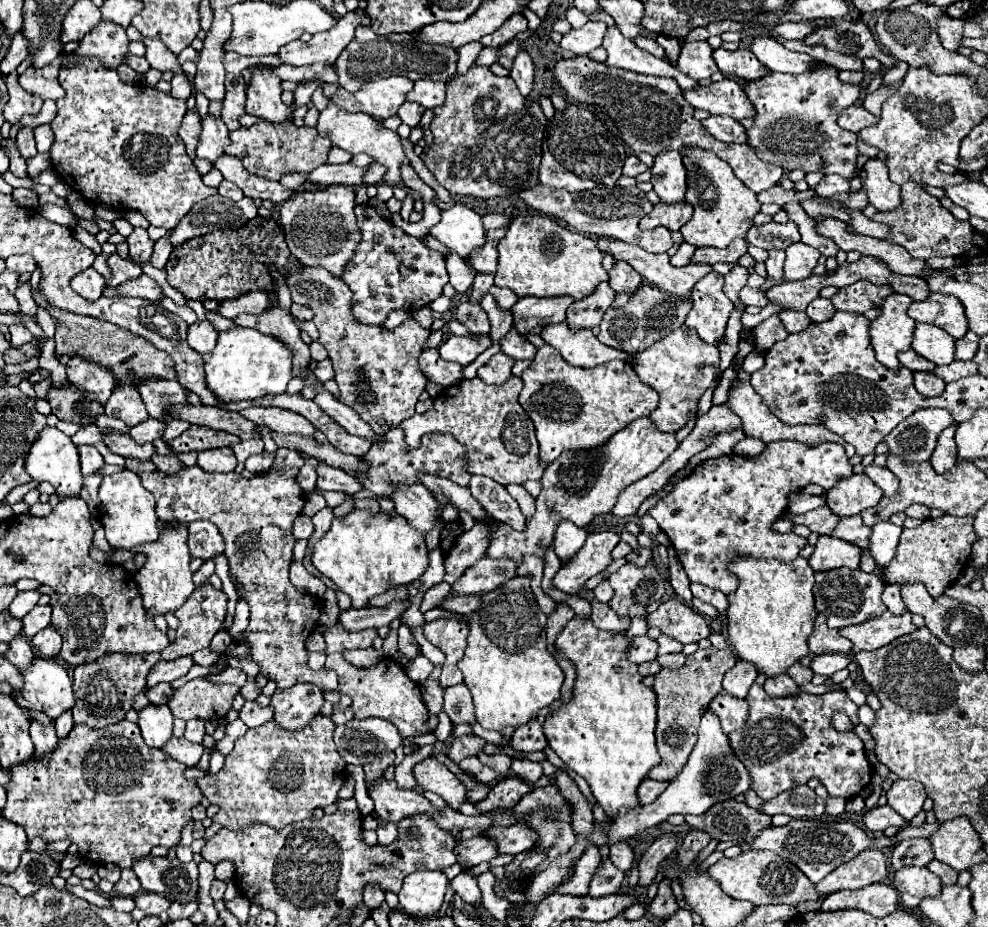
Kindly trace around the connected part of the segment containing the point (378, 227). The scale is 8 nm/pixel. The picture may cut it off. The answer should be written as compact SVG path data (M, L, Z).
M358 204L354 212L362 240L356 246L352 260L344 266L342 280L352 290L352 314L356 320L382 326L392 310L414 314L436 300L442 294L444 284L448 284L444 256L426 248L418 238L404 234L392 222L382 220L368 204Z

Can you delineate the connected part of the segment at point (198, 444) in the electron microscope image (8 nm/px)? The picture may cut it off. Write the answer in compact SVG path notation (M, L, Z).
M190 426L188 432L180 434L178 438L174 438L166 444L172 452L182 454L182 452L192 452L192 450L202 452L202 450L220 448L220 446L232 446L236 442L240 442L240 438L230 432L212 430L212 428L204 428L204 426Z

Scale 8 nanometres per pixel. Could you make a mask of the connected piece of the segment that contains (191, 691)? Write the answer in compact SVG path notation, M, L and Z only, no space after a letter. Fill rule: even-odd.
M194 678L174 690L168 706L170 712L182 720L202 718L220 722L232 708L236 692L238 688L230 684L214 684L206 678Z

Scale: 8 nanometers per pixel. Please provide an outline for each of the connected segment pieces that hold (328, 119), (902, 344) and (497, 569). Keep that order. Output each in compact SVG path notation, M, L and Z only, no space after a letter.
M328 102L328 106L320 112L320 118L318 118L318 124L316 124L316 130L320 136L328 138L334 146L350 152L350 154L358 154L358 152L368 152L376 162L384 164L388 168L386 176L384 176L384 182L390 184L390 186L404 186L402 184L402 178L400 178L400 166L404 162L408 162L406 154L404 154L404 148L400 144L400 138L396 132L384 128L382 124L378 124L372 116L368 114L350 114L350 112L344 112L342 108L338 108L336 104Z
M890 294L882 304L882 314L870 322L870 344L876 352L876 360L890 370L900 366L898 352L910 348L916 322L906 314L912 298L904 294Z
M482 556L474 566L470 566L454 584L454 594L484 594L496 590L500 584L516 576L514 560L494 560Z

